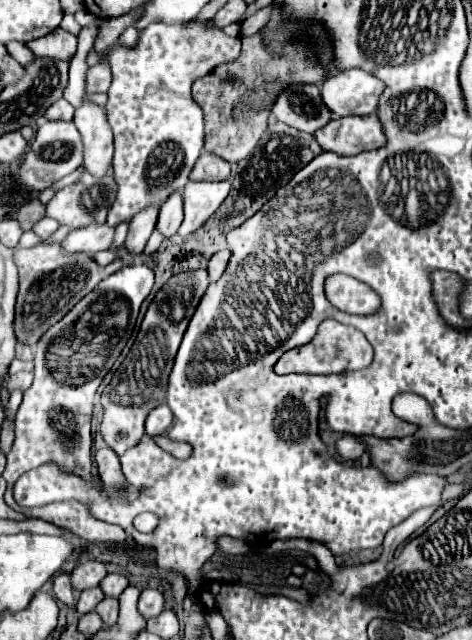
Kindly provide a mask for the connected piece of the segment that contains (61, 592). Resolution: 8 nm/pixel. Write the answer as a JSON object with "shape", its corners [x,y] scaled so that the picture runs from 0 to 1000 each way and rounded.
{"shape":[[[123,898],[119,908],[114,908],[114,927],[119,927],[119,936],[127,936],[136,945],[144,948],[161,948],[161,936],[157,936],[157,927],[153,927],[153,911],[148,911],[148,902],[144,898]]]}

